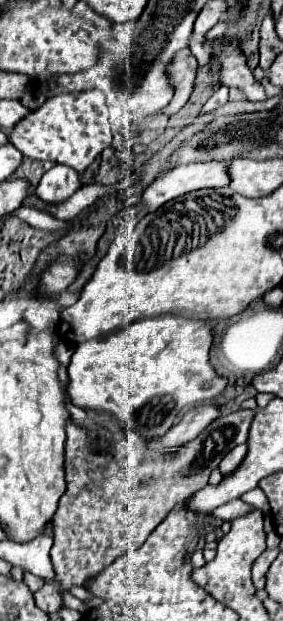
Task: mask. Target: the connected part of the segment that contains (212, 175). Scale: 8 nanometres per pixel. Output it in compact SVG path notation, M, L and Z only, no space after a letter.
M190 162L180 164L162 178L156 178L144 190L144 202L150 210L158 210L164 202L200 190L200 188L222 188L230 184L228 162Z

